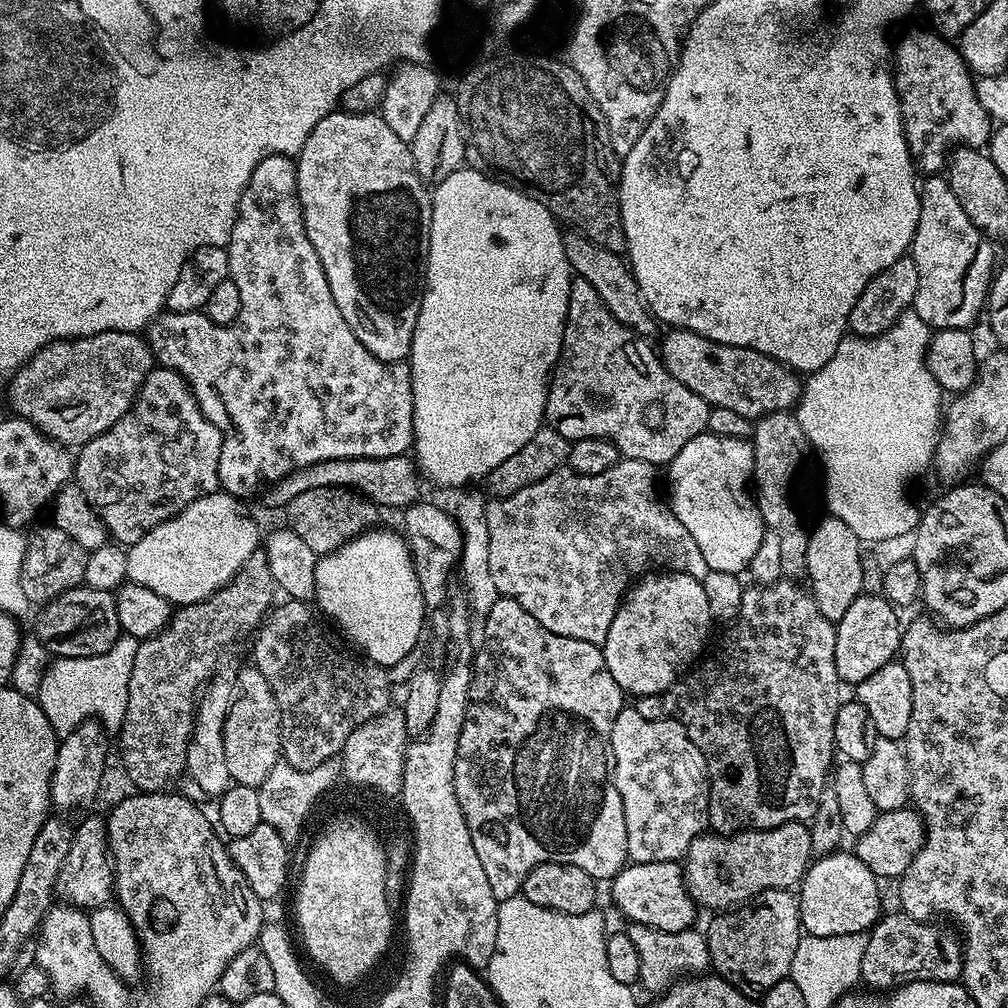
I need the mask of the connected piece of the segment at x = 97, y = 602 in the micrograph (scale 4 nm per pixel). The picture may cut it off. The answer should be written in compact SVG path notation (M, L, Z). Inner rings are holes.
M87 586L71 588L49 600L36 616L36 632L41 644L53 657L82 658L110 651L122 635L118 622L116 597L106 590Z

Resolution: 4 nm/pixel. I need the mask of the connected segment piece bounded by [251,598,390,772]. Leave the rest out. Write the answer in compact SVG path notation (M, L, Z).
M288 598L283 602L285 604L277 603L259 625L256 641L252 644L251 663L260 671L262 678L266 678L276 699L280 711L280 751L283 759L300 772L305 772L333 759L354 729L389 711L390 681L381 665L357 654L351 647L343 648L314 617L308 616L309 605L305 601Z

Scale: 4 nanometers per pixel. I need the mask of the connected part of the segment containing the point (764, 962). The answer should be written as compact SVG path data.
M771 888L731 910L713 916L716 917L712 925L706 928L708 959L719 975L736 982L745 980L757 990L789 979L794 950L798 950L802 935L800 902L789 889Z

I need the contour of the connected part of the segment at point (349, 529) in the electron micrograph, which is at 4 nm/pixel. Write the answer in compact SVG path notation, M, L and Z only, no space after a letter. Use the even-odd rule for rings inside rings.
M347 487L306 490L305 493L298 494L286 507L286 514L288 514L286 524L287 527L294 530L294 534L298 534L298 538L302 538L302 542L306 542L306 546L310 546L310 550L314 550L317 554L327 554L335 552L349 538L369 527L368 520L364 517L368 512L368 506L370 507L370 504L367 499L361 498L355 491Z

